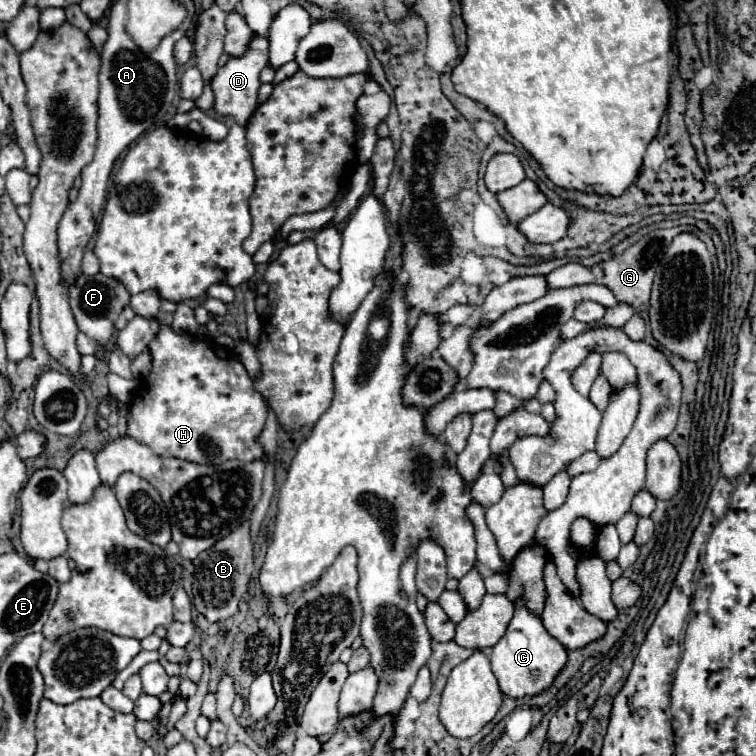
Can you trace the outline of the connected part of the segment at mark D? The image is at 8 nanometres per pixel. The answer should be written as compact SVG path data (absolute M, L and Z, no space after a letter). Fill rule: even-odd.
M253 35L251 41L249 41L249 49L245 51L245 55L241 57L229 57L229 61L219 67L217 75L213 77L211 81L211 87L213 87L213 93L215 93L215 111L217 113L229 113L233 117L233 121L241 127L247 127L251 115L255 113L257 109L257 97L259 97L259 87L261 87L261 81L259 81L259 73L261 69L269 63L269 57L267 57L267 37L263 35Z

